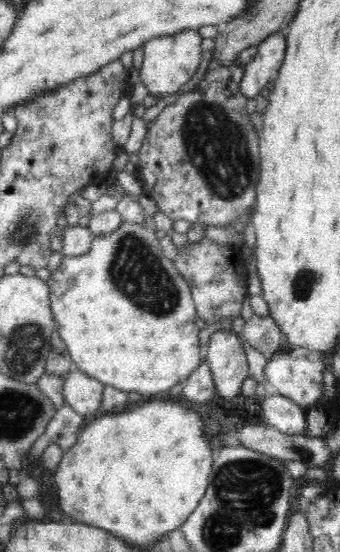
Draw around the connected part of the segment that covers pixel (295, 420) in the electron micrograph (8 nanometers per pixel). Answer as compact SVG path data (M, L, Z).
M269 393L261 404L265 424L288 435L307 433L307 413L293 400L278 394Z

